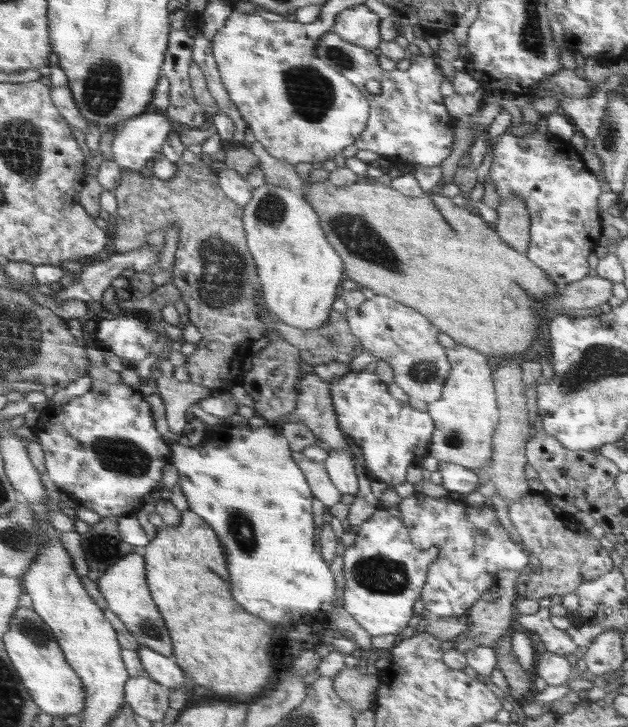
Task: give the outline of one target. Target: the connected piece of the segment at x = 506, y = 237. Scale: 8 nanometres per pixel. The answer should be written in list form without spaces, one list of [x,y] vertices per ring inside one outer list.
[[[510,196],[501,200],[497,208],[498,219],[494,224],[496,235],[505,246],[512,247],[513,251],[526,253],[529,248],[530,218],[523,198]]]

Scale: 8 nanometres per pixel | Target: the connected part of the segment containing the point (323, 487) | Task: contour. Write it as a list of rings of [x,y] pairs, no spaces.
[[[301,451],[295,452],[295,462],[302,469],[306,482],[311,488],[316,499],[324,503],[325,507],[332,507],[340,503],[341,491],[334,486],[328,471],[325,469],[324,461],[314,461],[303,455]]]

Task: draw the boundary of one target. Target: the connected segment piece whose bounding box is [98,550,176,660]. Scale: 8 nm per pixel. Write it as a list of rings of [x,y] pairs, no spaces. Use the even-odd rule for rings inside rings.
[[[133,552],[113,566],[99,581],[99,590],[105,595],[109,607],[128,625],[132,634],[143,646],[153,648],[160,654],[176,660],[174,656],[174,642],[166,620],[152,598],[153,591],[149,585],[149,571],[144,552]]]

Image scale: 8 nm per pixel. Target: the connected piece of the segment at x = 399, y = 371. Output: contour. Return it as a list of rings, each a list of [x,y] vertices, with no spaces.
[[[375,295],[356,308],[348,308],[345,318],[363,350],[372,353],[376,361],[383,360],[392,366],[395,383],[409,397],[429,404],[443,396],[452,367],[438,342],[438,330],[425,315],[396,299]]]

